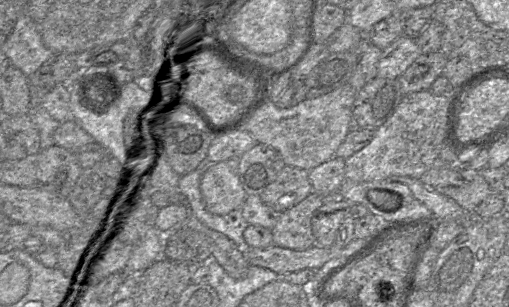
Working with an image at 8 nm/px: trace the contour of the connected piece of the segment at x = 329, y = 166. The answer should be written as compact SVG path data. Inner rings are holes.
M334 156L309 170L308 178L314 192L320 196L331 196L345 181L345 159Z

